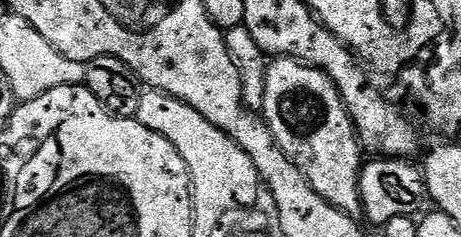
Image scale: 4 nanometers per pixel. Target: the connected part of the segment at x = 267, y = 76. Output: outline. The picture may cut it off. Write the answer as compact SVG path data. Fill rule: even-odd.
M273 58L264 73L262 118L284 156L310 181L318 197L347 215L361 214L358 180L362 148L348 110L324 71L298 59Z

